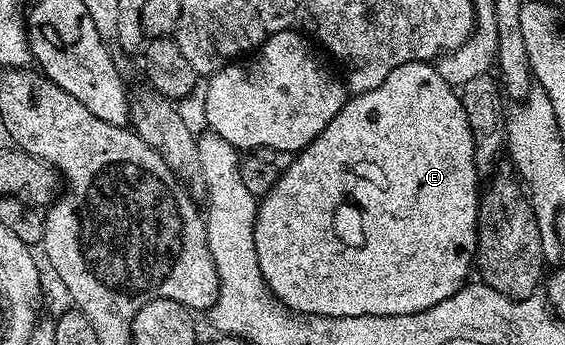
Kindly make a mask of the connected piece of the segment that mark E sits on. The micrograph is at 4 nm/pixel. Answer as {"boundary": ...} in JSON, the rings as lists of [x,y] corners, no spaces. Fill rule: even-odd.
{"boundary":[[[430,62],[406,63],[405,65],[397,65],[397,69],[393,69],[393,73],[389,73],[389,77],[385,77],[385,81],[381,81],[381,85],[377,85],[377,89],[369,89],[360,95],[352,94],[347,102],[343,104],[343,108],[337,113],[337,117],[333,117],[333,121],[329,121],[329,125],[325,125],[325,129],[315,138],[308,147],[303,148],[288,162],[284,167],[281,177],[277,181],[277,185],[273,185],[273,189],[268,195],[262,196],[261,202],[258,204],[255,212],[255,232],[253,233],[253,241],[257,249],[257,265],[261,265],[261,273],[267,282],[267,288],[270,289],[272,296],[284,307],[292,312],[298,313],[303,317],[322,317],[325,319],[336,319],[337,317],[361,317],[362,315],[404,315],[405,313],[417,313],[429,309],[433,305],[437,305],[437,301],[445,301],[445,297],[451,297],[453,293],[457,293],[468,282],[470,273],[473,271],[475,262],[475,248],[479,245],[479,200],[481,198],[481,176],[475,170],[475,146],[473,145],[473,133],[469,129],[469,117],[465,117],[465,109],[463,108],[462,98],[457,94],[456,88],[452,87],[441,77],[438,66],[432,65]]]}

